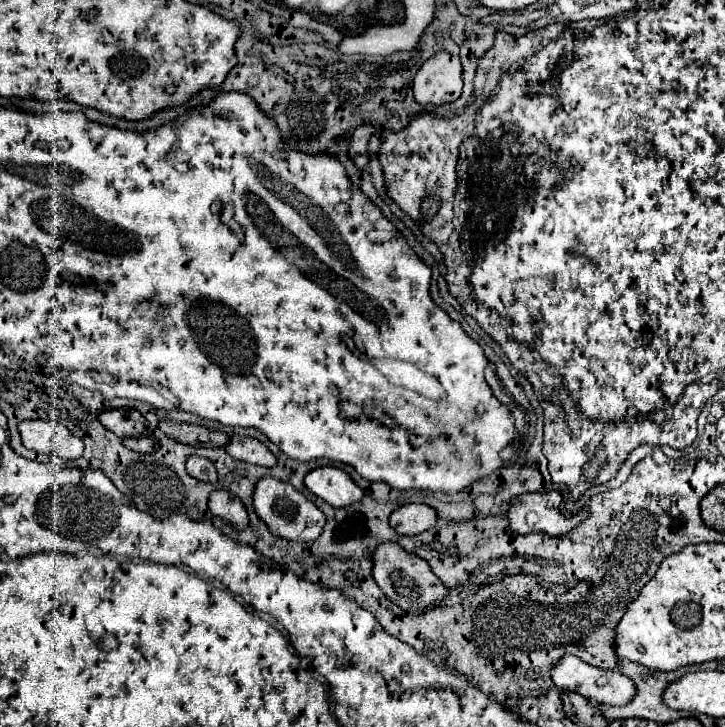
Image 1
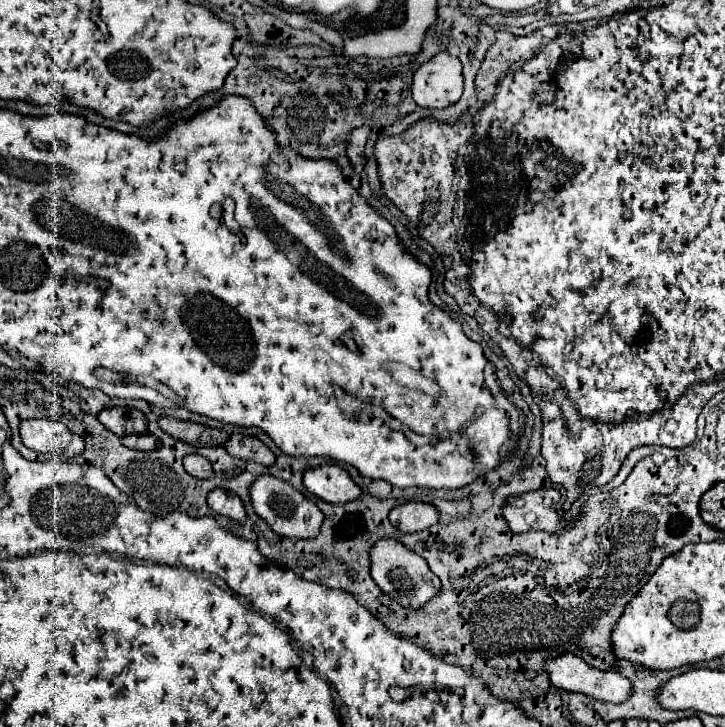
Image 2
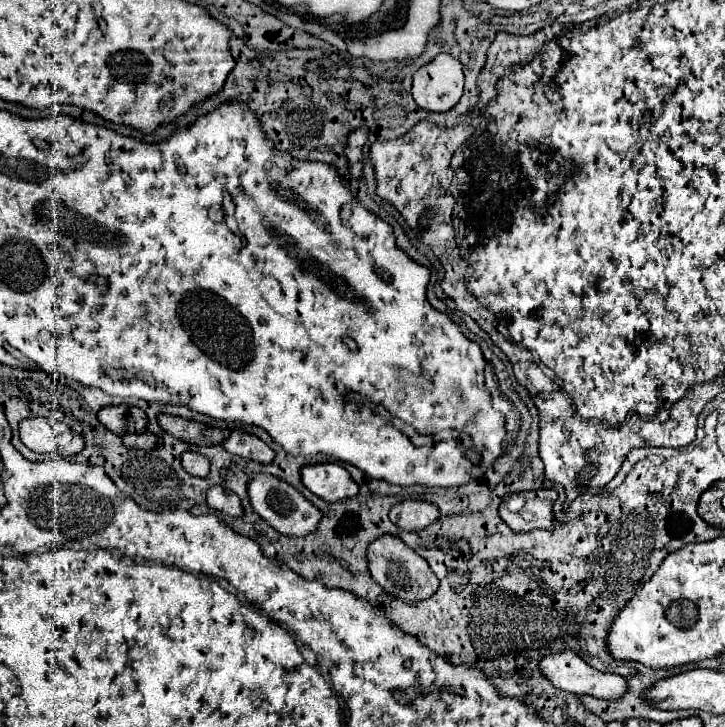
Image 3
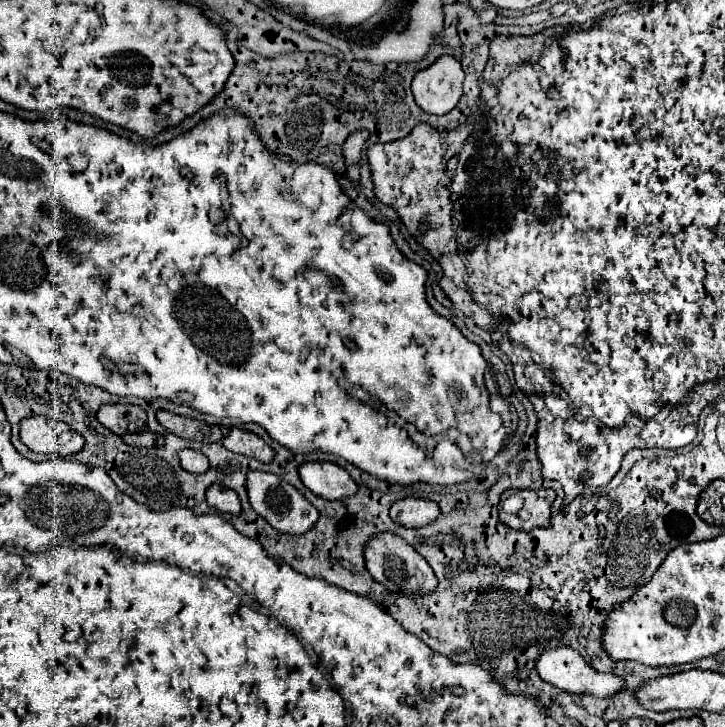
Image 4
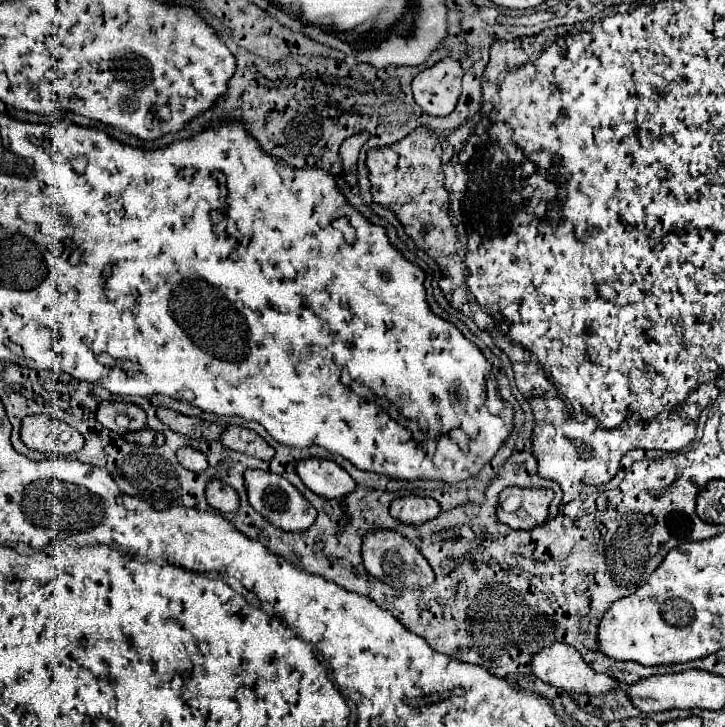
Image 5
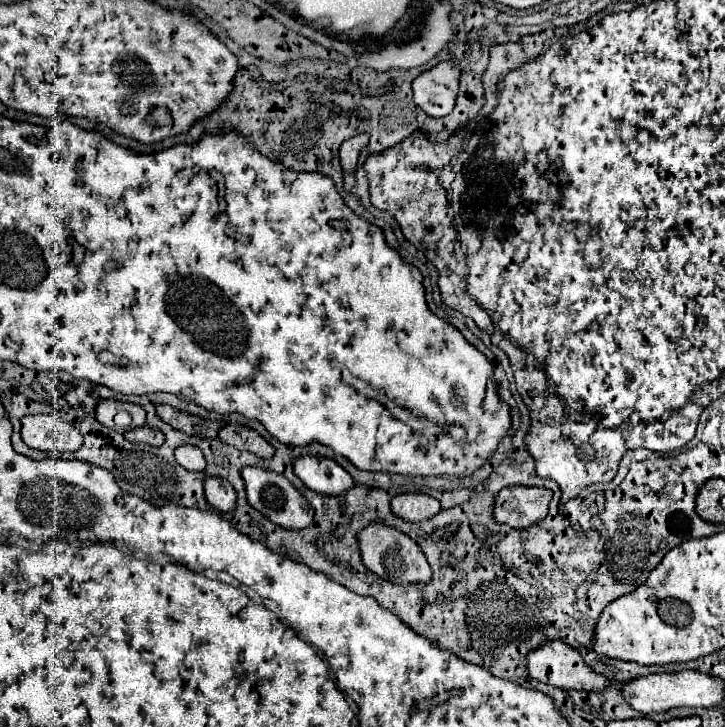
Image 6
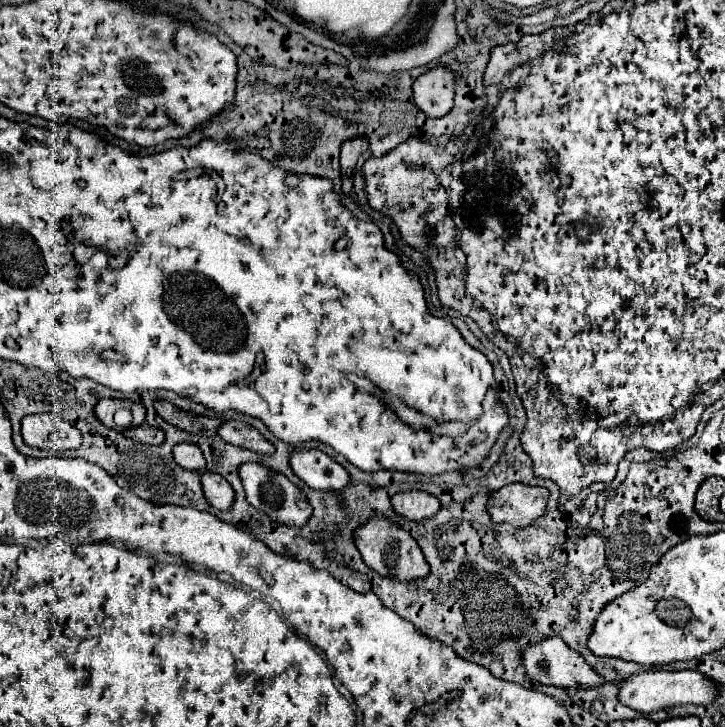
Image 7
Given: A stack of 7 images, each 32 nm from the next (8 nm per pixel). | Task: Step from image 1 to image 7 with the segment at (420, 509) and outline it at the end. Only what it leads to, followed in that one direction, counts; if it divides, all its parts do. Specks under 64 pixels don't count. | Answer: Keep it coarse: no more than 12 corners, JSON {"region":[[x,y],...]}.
{"region":[[410,490],[392,496],[398,514],[424,520],[440,510],[428,492]]}

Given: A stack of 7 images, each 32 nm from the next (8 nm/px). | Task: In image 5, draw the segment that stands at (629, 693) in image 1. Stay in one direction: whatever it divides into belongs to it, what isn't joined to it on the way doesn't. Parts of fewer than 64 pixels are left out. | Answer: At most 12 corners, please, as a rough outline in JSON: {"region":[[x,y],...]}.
{"region":[[568,644],[532,656],[532,674],[566,692],[606,694],[616,688]]}

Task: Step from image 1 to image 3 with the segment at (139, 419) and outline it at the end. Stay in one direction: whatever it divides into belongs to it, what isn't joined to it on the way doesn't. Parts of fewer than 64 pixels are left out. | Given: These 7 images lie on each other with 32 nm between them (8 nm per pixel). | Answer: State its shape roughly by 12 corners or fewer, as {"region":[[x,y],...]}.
{"region":[[104,406],[108,430],[124,436],[146,432],[146,414],[136,406]]}

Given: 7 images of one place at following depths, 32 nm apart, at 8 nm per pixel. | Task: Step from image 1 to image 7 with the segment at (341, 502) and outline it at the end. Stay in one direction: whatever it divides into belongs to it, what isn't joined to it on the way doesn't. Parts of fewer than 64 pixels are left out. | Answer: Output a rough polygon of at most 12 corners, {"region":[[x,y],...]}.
{"region":[[320,450],[290,456],[294,474],[314,490],[342,490],[348,472]]}

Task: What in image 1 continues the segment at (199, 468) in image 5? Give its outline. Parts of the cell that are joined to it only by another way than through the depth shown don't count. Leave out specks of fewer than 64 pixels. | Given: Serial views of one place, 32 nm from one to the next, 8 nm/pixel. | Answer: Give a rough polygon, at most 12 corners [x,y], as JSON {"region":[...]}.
{"region":[[202,456],[186,460],[186,472],[202,482],[216,482],[212,462]]}

